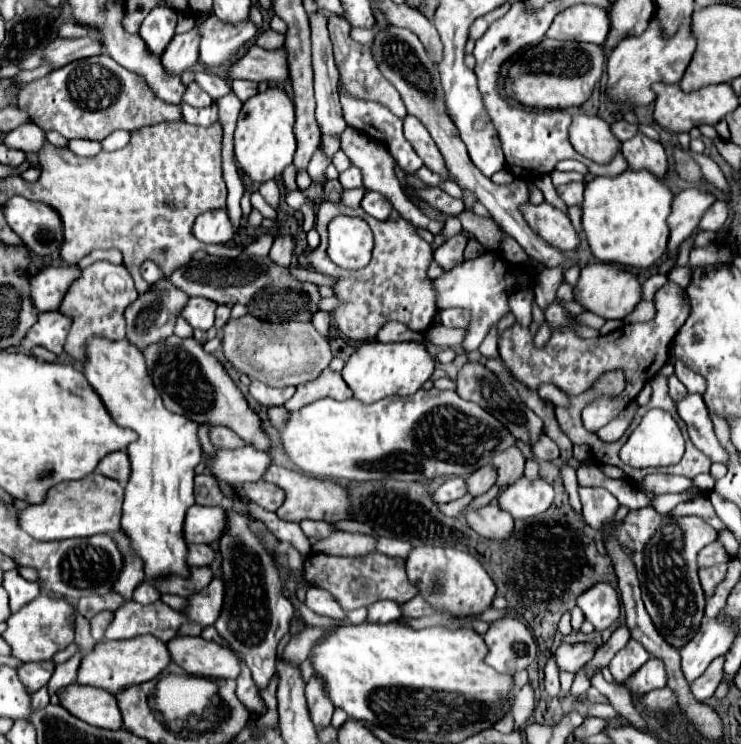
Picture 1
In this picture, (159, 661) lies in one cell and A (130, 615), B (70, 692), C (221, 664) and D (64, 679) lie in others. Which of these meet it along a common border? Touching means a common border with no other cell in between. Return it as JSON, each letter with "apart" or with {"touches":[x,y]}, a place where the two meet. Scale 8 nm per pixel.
{"A":{"touches":[138,636]},"B":{"touches":[97,687]},"C":{"touches":[168,652]},"D":{"touches":[78,667]}}

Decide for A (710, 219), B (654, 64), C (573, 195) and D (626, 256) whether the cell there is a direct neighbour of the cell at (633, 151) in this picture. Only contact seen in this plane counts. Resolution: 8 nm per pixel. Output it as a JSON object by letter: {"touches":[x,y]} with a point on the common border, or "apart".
{"A":"apart","B":"apart","C":"apart","D":{"touches":[646,170]}}

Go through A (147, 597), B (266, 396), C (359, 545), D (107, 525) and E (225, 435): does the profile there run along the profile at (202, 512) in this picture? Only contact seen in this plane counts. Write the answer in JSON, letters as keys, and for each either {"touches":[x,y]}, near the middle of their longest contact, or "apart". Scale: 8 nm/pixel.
{"A":"apart","B":"apart","C":"apart","D":"apart","E":"apart"}

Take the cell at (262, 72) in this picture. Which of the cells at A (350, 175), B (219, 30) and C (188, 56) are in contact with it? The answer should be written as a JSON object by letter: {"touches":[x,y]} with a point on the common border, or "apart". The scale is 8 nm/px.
{"A":"apart","B":{"touches":[234,61]},"C":"apart"}

